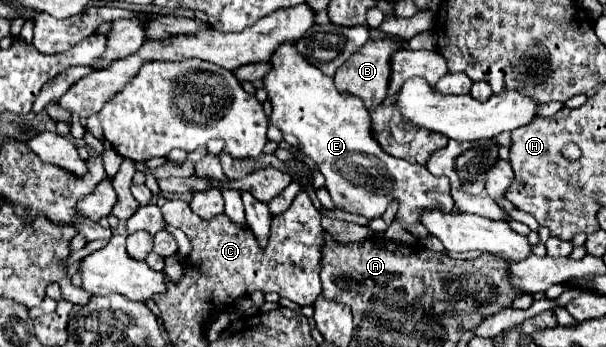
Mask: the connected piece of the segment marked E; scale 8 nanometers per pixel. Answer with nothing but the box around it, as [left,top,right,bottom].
[263,42,453,224]

